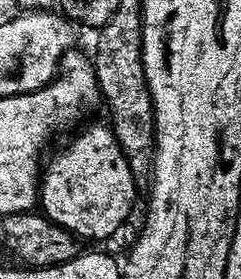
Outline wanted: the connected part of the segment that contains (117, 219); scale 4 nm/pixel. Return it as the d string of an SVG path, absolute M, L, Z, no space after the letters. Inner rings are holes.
M108 124L87 125L70 145L63 146L50 161L48 158L44 162L39 177L40 212L85 243L111 236L128 219L133 200L139 196L131 167L127 167L112 128Z

